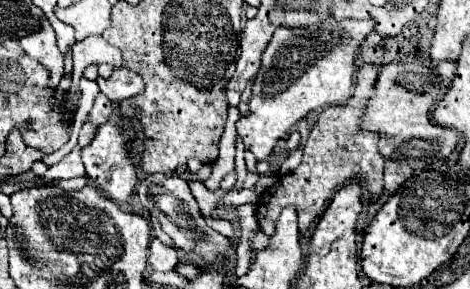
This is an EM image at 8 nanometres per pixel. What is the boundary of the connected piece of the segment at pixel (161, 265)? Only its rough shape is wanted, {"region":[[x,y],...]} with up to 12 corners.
{"region":[[149,243],[149,263],[157,271],[171,271],[179,263],[177,249]]}

